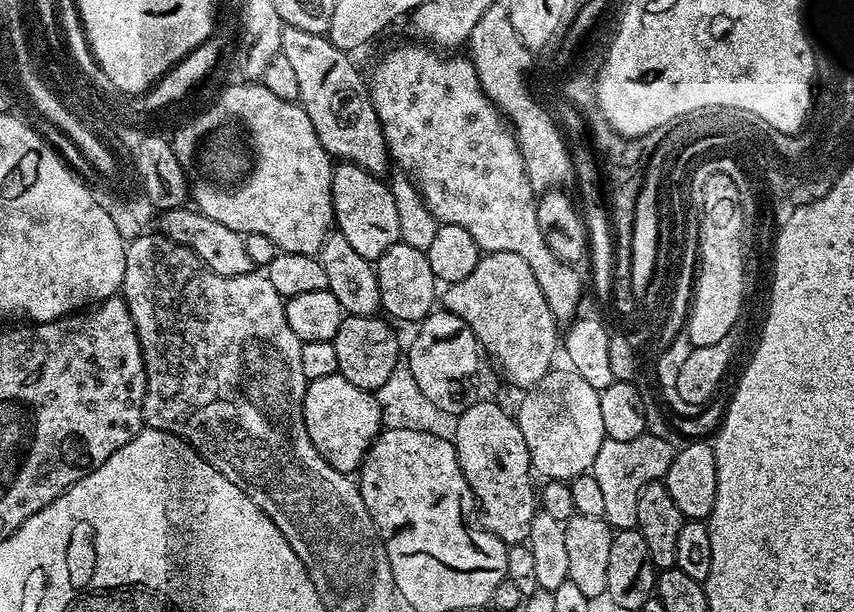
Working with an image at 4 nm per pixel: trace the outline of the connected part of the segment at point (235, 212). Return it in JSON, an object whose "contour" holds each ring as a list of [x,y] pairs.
{"contour":[[[263,82],[248,83],[252,84],[230,85],[205,112],[198,113],[185,128],[177,130],[176,137],[171,137],[170,143],[174,154],[182,166],[184,175],[188,178],[191,203],[202,214],[206,214],[206,218],[214,218],[214,222],[222,222],[222,226],[230,226],[230,230],[241,234],[249,232],[266,234],[266,238],[270,238],[270,242],[274,242],[280,252],[316,256],[334,224],[334,213],[332,211],[333,157],[329,156],[328,151],[322,146],[322,142],[318,142],[318,134],[303,106],[295,100],[283,100],[277,98],[275,94],[270,94],[270,90],[266,90]]]}

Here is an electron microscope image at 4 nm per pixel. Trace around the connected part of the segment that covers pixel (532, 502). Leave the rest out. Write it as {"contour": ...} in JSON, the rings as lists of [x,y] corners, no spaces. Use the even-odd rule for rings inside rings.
{"contour":[[[480,398],[464,413],[457,415],[454,423],[456,457],[466,482],[472,487],[484,527],[509,546],[525,543],[538,511],[538,492],[534,484],[532,488],[531,456],[517,421],[511,415],[508,417],[498,405]]]}

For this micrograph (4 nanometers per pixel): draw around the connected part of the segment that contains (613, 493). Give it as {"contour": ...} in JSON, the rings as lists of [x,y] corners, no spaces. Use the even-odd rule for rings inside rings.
{"contour":[[[651,434],[630,438],[630,442],[614,442],[605,438],[590,471],[601,487],[601,495],[605,502],[603,517],[614,530],[636,528],[638,498],[641,491],[647,484],[657,483],[663,479],[675,453],[675,449],[662,437]]]}

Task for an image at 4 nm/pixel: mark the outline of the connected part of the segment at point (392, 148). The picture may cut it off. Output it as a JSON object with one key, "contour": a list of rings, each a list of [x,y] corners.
{"contour":[[[420,42],[415,43],[416,44],[400,44],[397,48],[390,49],[389,52],[381,58],[380,65],[377,66],[376,73],[373,74],[372,80],[370,76],[372,105],[378,114],[380,123],[384,126],[384,137],[388,143],[389,157],[394,161],[395,167],[397,164],[402,171],[409,172],[409,174],[404,174],[411,177],[416,187],[420,189],[424,198],[424,204],[428,207],[430,214],[436,221],[440,224],[457,224],[465,228],[465,230],[470,233],[470,238],[474,238],[474,242],[480,248],[481,253],[509,252],[510,254],[518,254],[518,258],[522,258],[522,262],[526,262],[526,266],[530,266],[530,270],[534,270],[534,278],[538,278],[538,286],[542,286],[542,294],[546,298],[546,306],[550,306],[554,318],[558,322],[571,322],[577,319],[578,311],[576,312],[576,307],[580,304],[580,276],[576,273],[577,269],[573,267],[573,265],[563,264],[563,262],[552,253],[550,246],[546,246],[546,240],[542,234],[542,226],[538,226],[538,214],[536,213],[538,196],[530,186],[530,178],[526,174],[526,166],[520,153],[520,147],[500,109],[497,108],[487,94],[481,90],[476,67],[473,66],[471,59],[469,59],[467,55],[437,54],[431,47],[425,46]]]}

